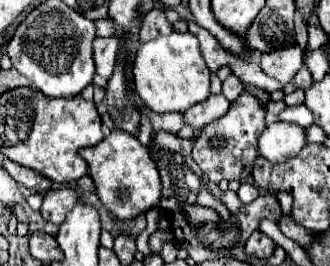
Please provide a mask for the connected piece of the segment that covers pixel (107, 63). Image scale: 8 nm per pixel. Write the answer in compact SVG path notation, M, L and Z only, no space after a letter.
M96 37L94 39L94 63L96 73L104 79L110 77L114 71L114 61L118 53L118 39L116 37Z

